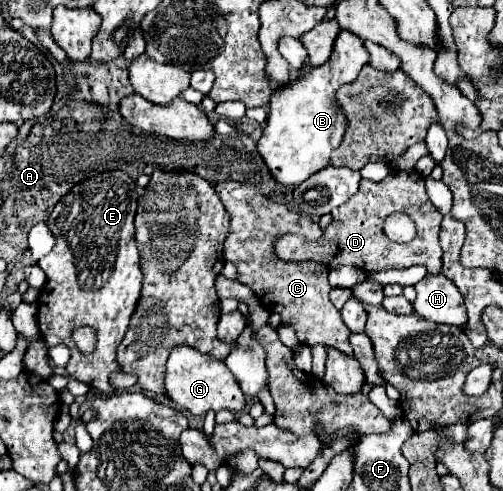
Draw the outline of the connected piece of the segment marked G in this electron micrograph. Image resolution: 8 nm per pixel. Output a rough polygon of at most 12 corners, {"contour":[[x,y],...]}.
{"contour":[[187,345],[167,361],[165,389],[193,415],[247,405],[223,361]]}

